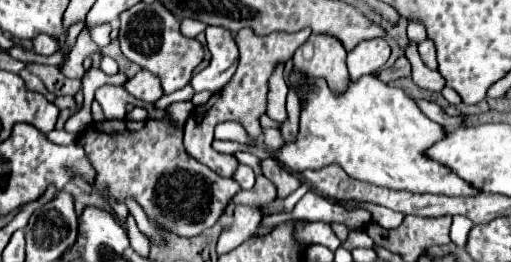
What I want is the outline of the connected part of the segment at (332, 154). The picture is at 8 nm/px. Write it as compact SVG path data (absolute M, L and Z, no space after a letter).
M362 76L358 82L350 82L344 94L332 94L326 82L318 80L312 92L304 94L298 138L294 144L290 142L272 150L272 156L298 174L308 168L318 170L338 164L348 176L390 190L444 196L482 194L480 188L458 178L454 170L426 156L426 152L444 138L444 126L430 120L400 88L392 88L376 76Z

